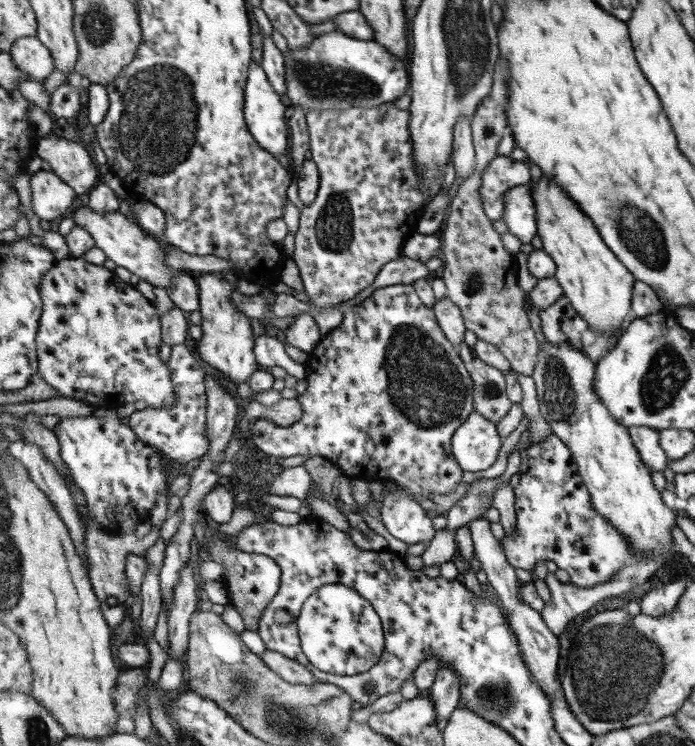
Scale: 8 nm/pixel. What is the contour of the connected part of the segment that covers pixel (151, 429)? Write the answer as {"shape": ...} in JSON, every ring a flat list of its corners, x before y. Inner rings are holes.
{"shape":[[185,344,172,348,168,360,175,385,176,403,172,407,162,409,145,408,133,411,129,425,143,442,155,447,173,464,191,462,202,458,210,449,208,437,208,386,206,365,198,358,195,351,189,350]]}

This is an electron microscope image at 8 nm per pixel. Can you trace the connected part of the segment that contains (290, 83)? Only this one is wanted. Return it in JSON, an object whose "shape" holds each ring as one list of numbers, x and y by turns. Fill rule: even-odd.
{"shape":[[339,30,318,36,308,47,299,50,289,48,289,54,286,57,286,78,287,78,287,99,290,107,299,107,303,109,305,116,309,111,325,111,325,110,349,110,354,107,374,108,386,103,393,103,402,94,409,94,411,86,410,68,405,65,405,61,401,61,398,56,391,54,388,48,385,48,380,42,375,40,357,40,356,37,347,36]]}

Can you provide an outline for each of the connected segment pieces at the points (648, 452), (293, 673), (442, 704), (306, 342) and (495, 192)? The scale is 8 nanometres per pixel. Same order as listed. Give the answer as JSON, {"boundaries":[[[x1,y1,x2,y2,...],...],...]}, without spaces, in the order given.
{"boundaries":[[[631,426,629,432,641,458,652,471,662,471,669,467,668,460,670,458,661,446,659,430,648,426]],[[266,649,260,657,263,658,265,664,268,664,269,668,272,668,283,680,287,680,291,684,313,686,317,683,315,677,313,677,313,672,300,662,286,657,284,654]],[[448,666,438,670,437,679,429,694,436,708,436,722,443,725,443,729,452,719,455,709,461,700,461,677]],[[311,312,295,316,294,321,285,330,285,334,289,345,307,354,313,351,323,339,318,322]],[[497,155,481,174,480,200,491,221,502,220,505,214,505,194,514,186,528,185,531,170,527,163]]]}

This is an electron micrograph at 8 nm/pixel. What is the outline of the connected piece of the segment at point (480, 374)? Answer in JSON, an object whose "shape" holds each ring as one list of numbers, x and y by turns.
{"shape":[[474,358,470,373,475,380,475,410,499,424,513,406,506,391,508,384,504,372]]}

